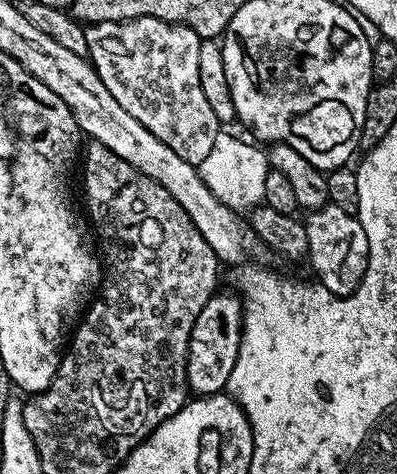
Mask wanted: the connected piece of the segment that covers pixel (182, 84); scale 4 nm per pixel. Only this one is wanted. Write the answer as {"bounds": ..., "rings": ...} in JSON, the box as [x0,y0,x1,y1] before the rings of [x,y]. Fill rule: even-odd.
{"bounds":[86,17,220,165],"rings":[[[140,17],[127,23],[87,26],[86,40],[94,72],[108,85],[108,93],[112,93],[148,133],[160,137],[172,153],[195,165],[212,153],[220,124],[200,85],[202,40],[191,27],[160,21],[156,17]]]}

